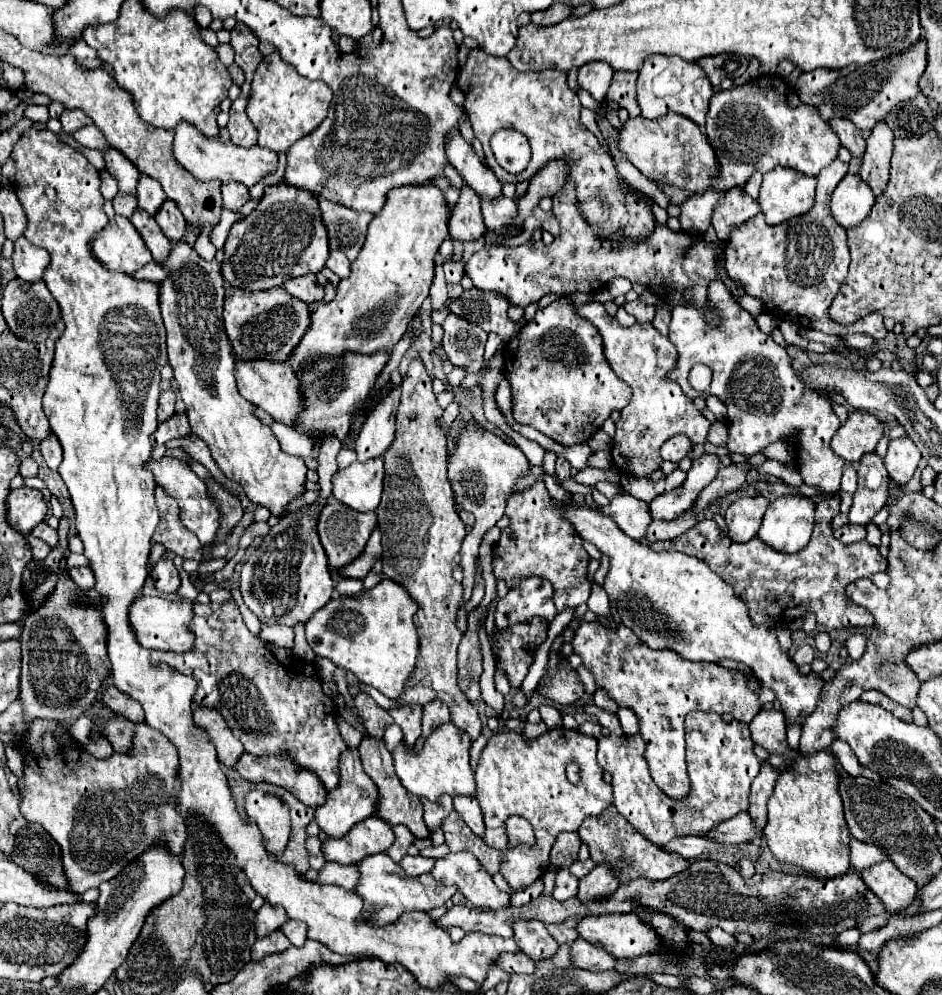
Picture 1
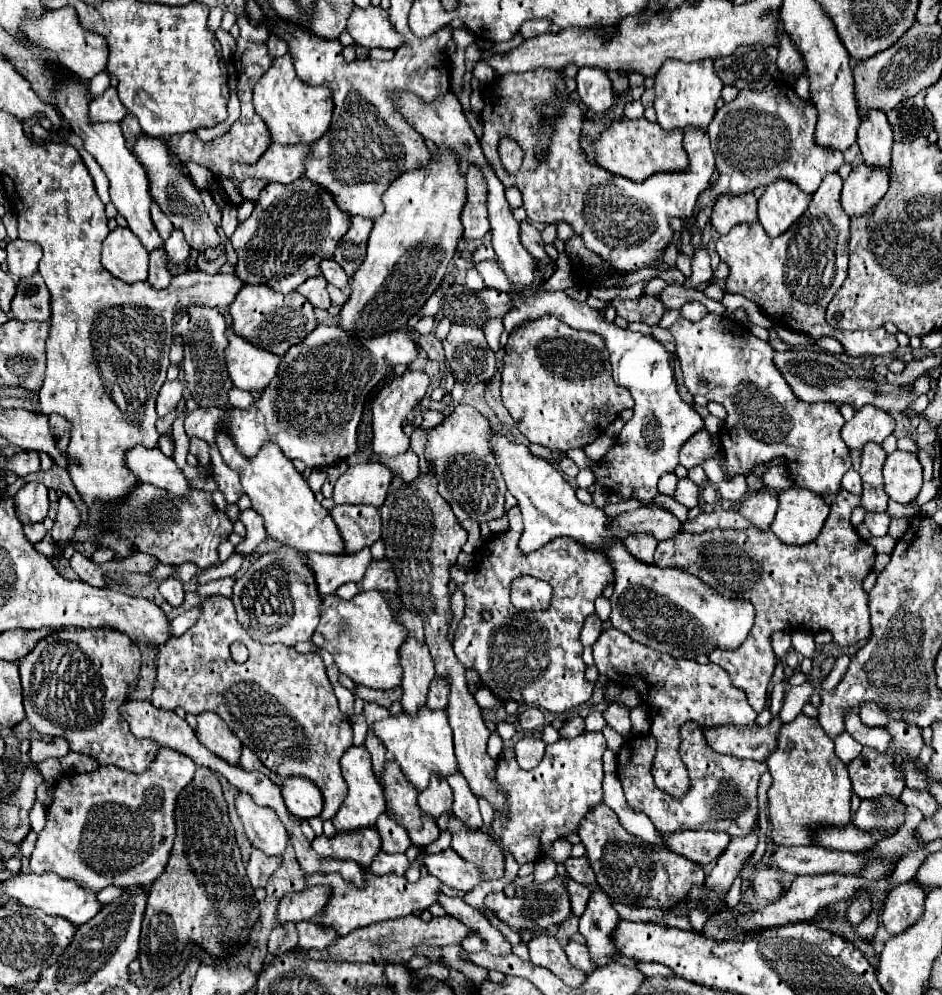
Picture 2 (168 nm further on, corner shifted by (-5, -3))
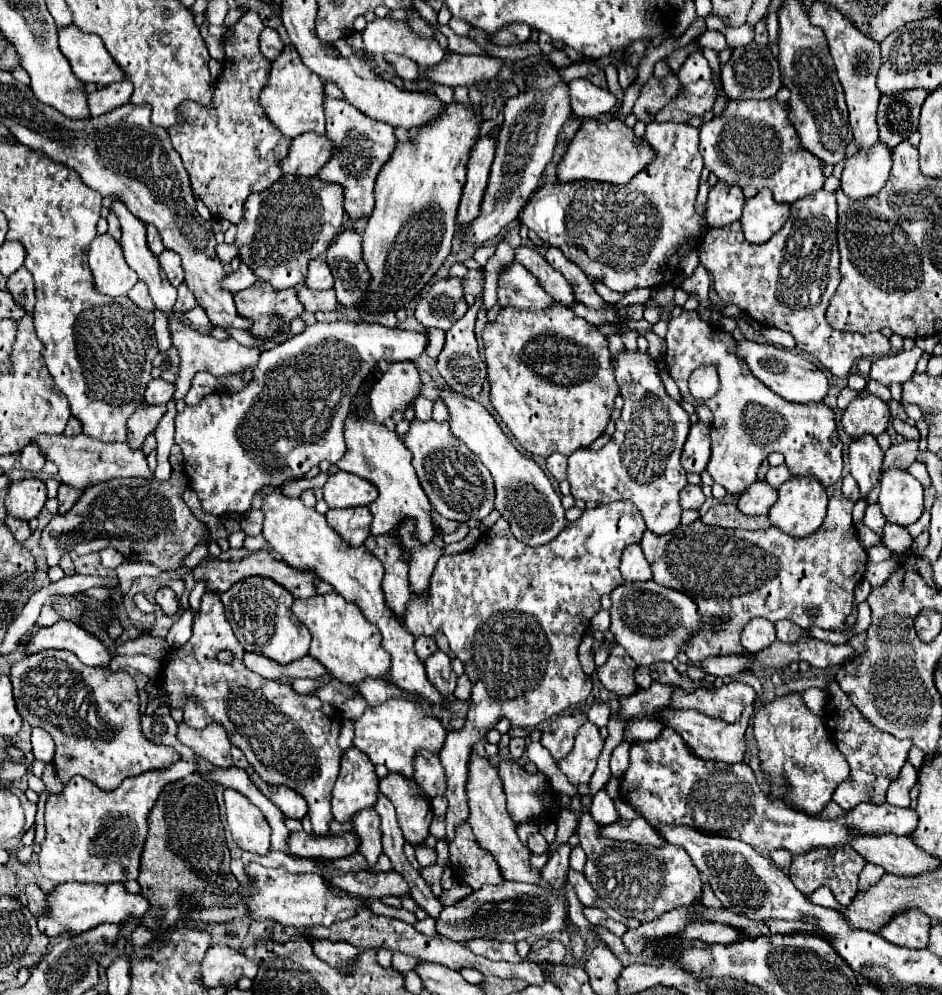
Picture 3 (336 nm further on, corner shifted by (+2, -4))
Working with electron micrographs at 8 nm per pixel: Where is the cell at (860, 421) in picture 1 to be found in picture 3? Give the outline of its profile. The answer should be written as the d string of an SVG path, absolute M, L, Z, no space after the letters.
M864 393L862 397L854 399L846 407L842 415L842 427L846 435L852 439L862 437L862 435L878 437L888 427L888 421L890 421L888 413L890 409L880 397L872 393Z

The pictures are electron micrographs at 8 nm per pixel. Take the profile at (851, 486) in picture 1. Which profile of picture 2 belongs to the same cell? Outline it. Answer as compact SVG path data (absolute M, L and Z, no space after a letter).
M849 470L843 476L843 488L849 492L855 492L855 494L861 494L861 476L857 470Z

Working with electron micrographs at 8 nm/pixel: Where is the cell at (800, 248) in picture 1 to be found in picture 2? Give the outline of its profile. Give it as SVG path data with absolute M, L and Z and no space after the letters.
M837 172L825 176L807 208L809 222L805 222L803 214L785 234L777 238L767 236L759 222L737 224L727 234L719 236L717 254L721 256L721 262L729 266L727 292L749 298L779 326L813 338L831 336L839 340L845 354L851 358L893 354L899 344L885 328L849 332L831 328L825 322L825 308L845 282L849 260L849 216L839 204L841 184L843 182Z

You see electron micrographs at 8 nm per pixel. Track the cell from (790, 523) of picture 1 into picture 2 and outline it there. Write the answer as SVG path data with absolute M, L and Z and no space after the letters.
M789 488L779 494L779 510L771 524L775 536L785 544L813 542L829 516L829 504L803 488Z

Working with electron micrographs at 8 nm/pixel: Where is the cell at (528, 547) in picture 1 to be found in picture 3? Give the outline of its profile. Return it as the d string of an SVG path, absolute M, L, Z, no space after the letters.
M626 501L586 509L578 521L570 523L568 529L560 533L560 537L542 547L526 547L512 535L508 521L498 519L470 551L442 555L438 559L430 579L428 601L410 597L406 629L412 635L434 635L436 631L442 631L448 637L452 653L464 663L464 671L472 681L468 719L460 731L448 733L444 749L438 755L448 779L446 843L452 841L456 827L468 819L464 785L468 777L468 755L474 743L502 717L510 719L514 727L536 727L570 705L584 701L592 691L592 681L582 673L578 663L578 645L582 643L582 635L590 629L590 620L600 611L600 597L624 581L618 569L624 547L638 543L644 531L646 525L640 511Z

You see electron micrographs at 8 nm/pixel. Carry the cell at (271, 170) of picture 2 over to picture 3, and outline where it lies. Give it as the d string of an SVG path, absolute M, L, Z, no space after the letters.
M302 133L294 137L286 157L280 161L280 169L284 175L304 175L314 177L318 169L328 161L332 143L324 135Z

